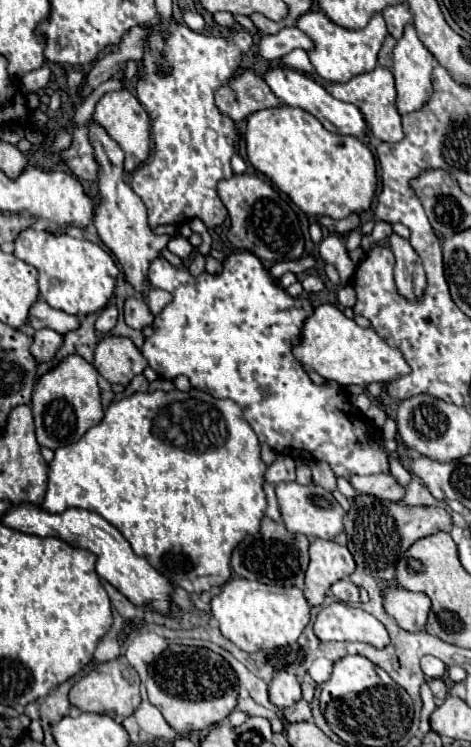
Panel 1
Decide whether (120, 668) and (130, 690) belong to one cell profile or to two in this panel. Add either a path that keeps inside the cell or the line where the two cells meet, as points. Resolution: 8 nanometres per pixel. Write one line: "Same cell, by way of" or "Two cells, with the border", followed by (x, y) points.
Same cell, by way of (115, 673), (128, 690)

